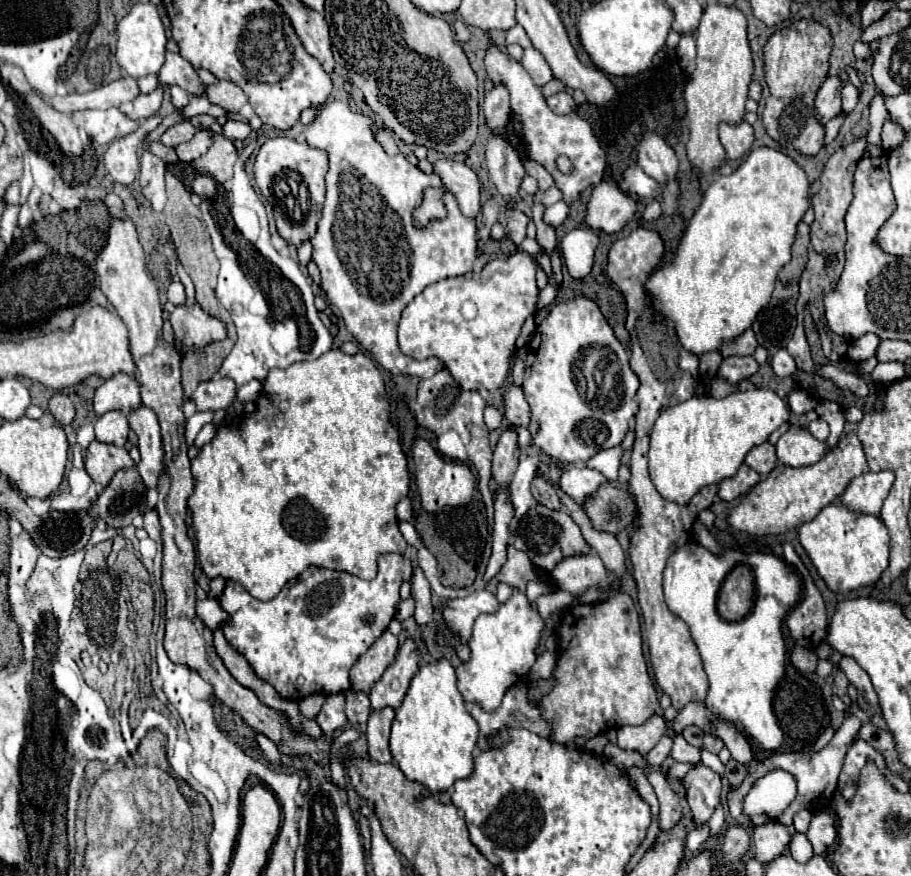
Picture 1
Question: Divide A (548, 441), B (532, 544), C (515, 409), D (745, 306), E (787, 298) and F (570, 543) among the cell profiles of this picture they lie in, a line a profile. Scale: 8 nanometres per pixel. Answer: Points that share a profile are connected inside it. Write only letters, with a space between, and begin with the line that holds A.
A
B F
C
D
E

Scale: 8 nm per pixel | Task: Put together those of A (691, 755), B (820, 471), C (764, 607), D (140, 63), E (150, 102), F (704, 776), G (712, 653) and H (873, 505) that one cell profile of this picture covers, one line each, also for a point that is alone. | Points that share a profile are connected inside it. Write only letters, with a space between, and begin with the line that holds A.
A
B
C G
D
E
F
H

